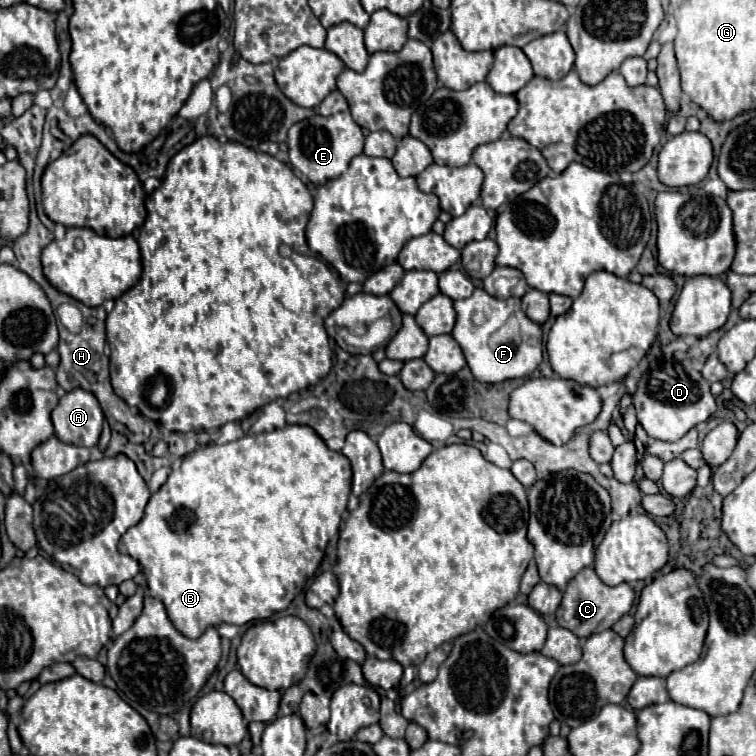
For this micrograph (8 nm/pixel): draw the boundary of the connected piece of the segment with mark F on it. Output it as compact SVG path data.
M475 288L469 298L455 302L455 310L457 322L453 328L453 338L459 342L477 380L495 384L509 378L525 378L541 364L543 332L539 324L527 318L519 298L501 302L489 296L483 288Z

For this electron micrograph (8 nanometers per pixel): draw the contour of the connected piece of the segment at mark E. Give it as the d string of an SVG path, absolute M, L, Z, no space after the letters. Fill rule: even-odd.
M337 112L333 116L315 114L307 120L297 122L289 130L289 138L287 138L289 160L313 184L321 186L327 180L333 180L345 172L345 168L349 166L349 160L363 152L363 140L365 136L349 112Z

